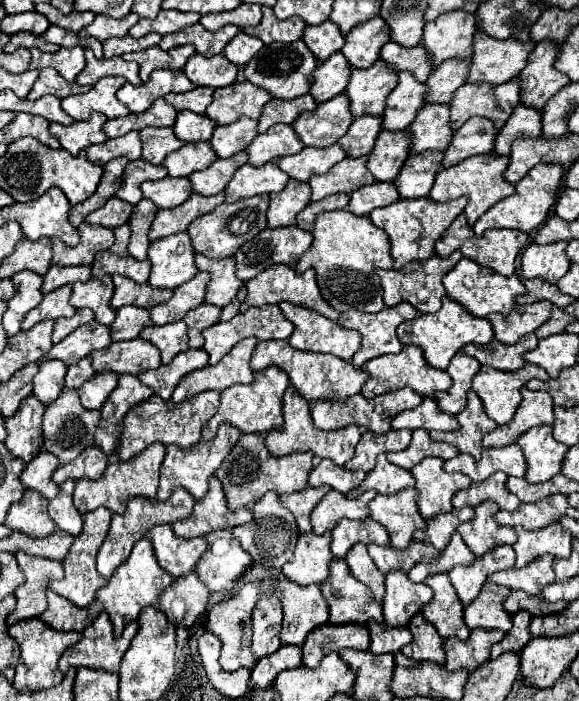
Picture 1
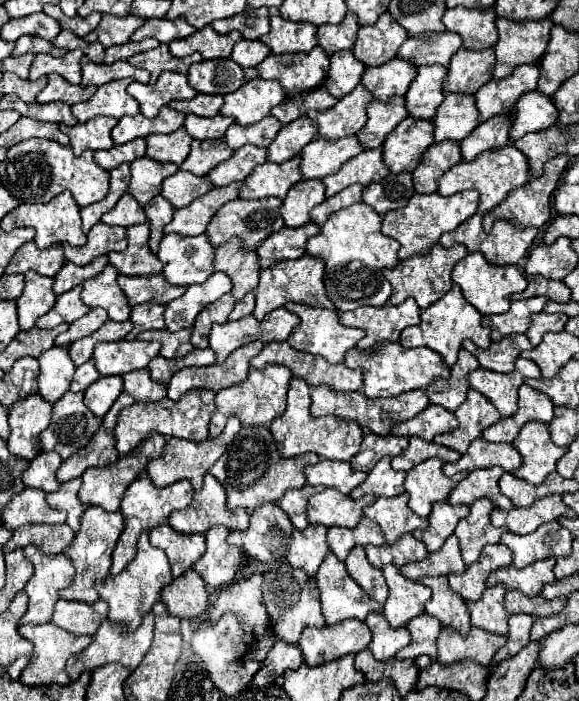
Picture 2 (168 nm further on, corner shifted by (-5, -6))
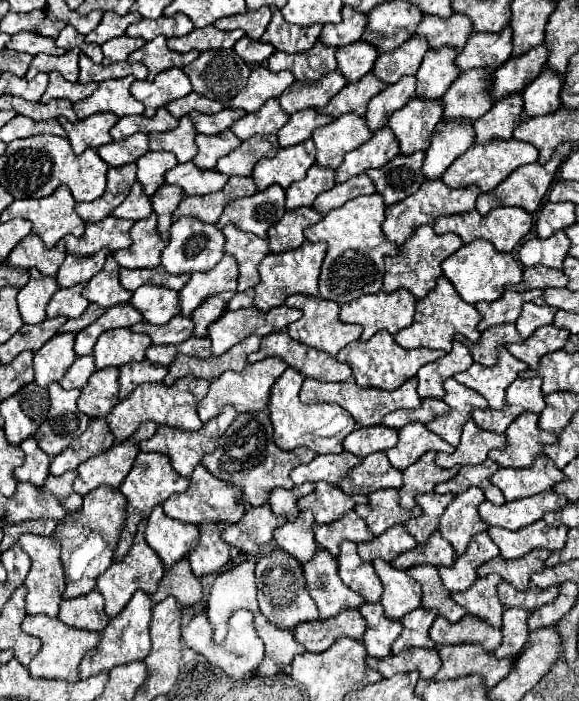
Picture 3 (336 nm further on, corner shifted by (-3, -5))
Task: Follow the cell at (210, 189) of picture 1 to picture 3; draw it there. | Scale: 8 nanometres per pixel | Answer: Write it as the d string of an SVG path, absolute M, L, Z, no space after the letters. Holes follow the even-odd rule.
M256 135L248 141L244 141L240 147L236 147L232 153L224 155L216 169L228 177L232 175L250 175L254 165L264 157L274 157L278 151L276 135Z

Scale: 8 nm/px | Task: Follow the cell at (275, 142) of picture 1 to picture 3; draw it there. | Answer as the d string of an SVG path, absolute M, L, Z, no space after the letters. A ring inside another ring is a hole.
M314 109L298 111L298 113L290 115L290 121L278 131L278 143L280 143L280 147L294 147L294 145L310 139L312 131L316 127L328 125L332 121L334 119L330 119L328 115L322 115Z

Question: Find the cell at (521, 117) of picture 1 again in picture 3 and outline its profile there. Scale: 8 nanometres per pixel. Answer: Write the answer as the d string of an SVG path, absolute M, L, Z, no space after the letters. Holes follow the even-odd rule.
M544 69L524 91L524 111L522 119L532 119L538 115L550 115L560 109L560 89L562 89L562 77L558 77L554 71Z

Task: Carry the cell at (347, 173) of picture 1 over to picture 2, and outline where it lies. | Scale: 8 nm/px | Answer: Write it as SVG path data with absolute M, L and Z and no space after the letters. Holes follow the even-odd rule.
M382 148L364 150L358 156L350 158L348 162L344 162L342 168L336 174L324 178L326 196L334 196L336 192L344 190L350 184L368 186L370 182L380 182L388 174L390 174L390 170L384 166Z

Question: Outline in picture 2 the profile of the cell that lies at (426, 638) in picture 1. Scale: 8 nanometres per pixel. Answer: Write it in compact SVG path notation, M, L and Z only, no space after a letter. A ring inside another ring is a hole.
M420 614L416 618L412 618L406 628L410 630L412 642L402 648L396 658L418 658L420 654L428 654L432 660L436 660L436 638L438 632L442 630L440 620L436 620L430 614Z

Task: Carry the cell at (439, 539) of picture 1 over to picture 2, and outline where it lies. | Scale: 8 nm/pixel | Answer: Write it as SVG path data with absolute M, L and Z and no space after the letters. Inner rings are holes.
M436 502L432 506L432 512L428 516L428 528L422 530L420 540L426 544L428 552L436 552L444 540L448 538L448 534L454 532L458 520L462 520L464 516L468 516L468 506L464 504L448 504L448 502Z

